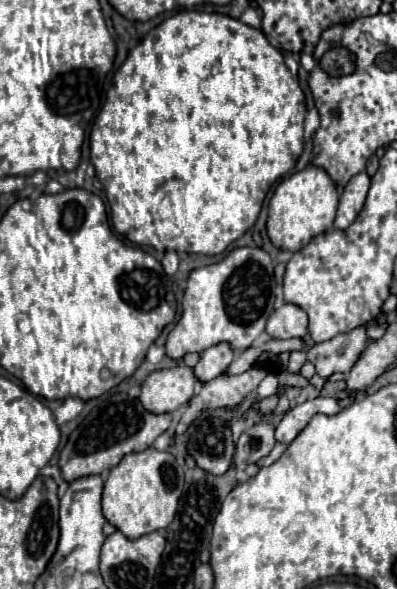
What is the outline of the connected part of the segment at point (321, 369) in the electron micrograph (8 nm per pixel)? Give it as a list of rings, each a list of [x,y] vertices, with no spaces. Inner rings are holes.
[[[378,317],[352,329],[350,333],[342,333],[338,337],[332,337],[330,341],[318,343],[308,351],[292,351],[288,361],[288,373],[300,373],[306,361],[316,365],[320,377],[328,377],[338,371],[348,373],[362,355],[362,349],[366,349],[366,331],[374,325],[378,325]]]

